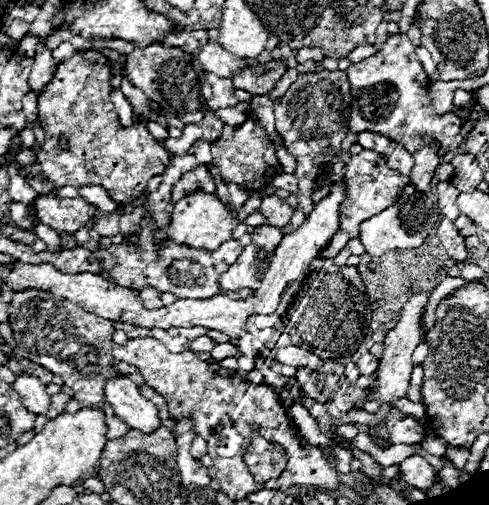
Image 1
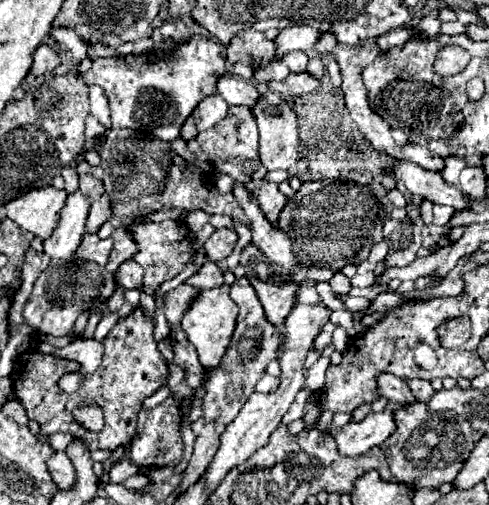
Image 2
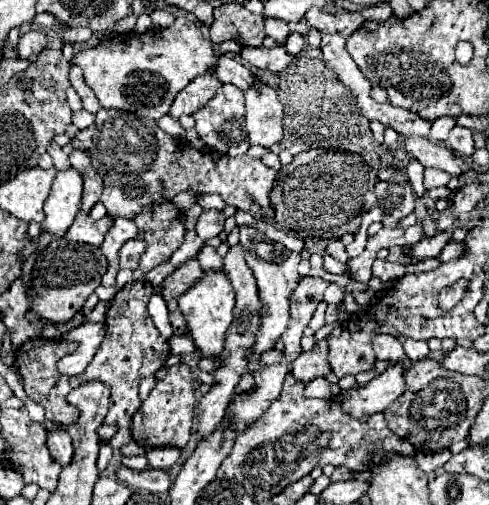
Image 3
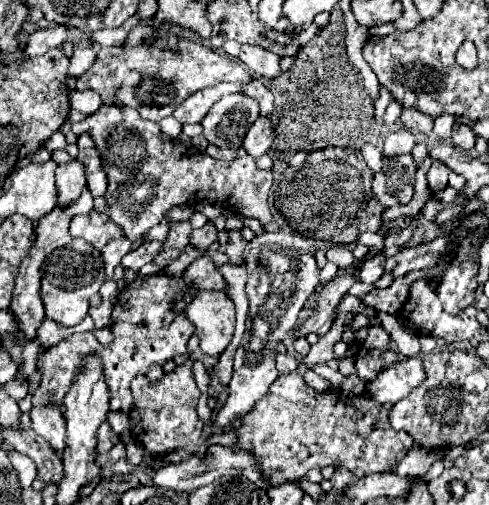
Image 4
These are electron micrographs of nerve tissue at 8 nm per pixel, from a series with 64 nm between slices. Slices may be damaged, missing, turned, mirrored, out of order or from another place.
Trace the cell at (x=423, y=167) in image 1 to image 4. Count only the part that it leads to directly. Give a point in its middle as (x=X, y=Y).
(x=256, y=89)

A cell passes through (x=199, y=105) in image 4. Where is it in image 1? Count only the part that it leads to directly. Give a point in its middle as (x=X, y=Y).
(x=396, y=159)

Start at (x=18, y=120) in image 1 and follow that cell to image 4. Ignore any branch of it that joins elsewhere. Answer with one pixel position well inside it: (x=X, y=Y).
(x=49, y=468)

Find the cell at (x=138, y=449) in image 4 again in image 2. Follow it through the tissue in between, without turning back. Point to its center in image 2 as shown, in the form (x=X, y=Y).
(x=138, y=482)

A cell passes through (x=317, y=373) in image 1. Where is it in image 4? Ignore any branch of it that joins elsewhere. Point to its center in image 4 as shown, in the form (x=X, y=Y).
(x=394, y=186)

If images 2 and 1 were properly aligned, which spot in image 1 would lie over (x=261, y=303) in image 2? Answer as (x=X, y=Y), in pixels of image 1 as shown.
(x=226, y=270)

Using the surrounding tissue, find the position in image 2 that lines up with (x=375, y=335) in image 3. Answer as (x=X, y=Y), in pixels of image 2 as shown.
(x=377, y=369)

